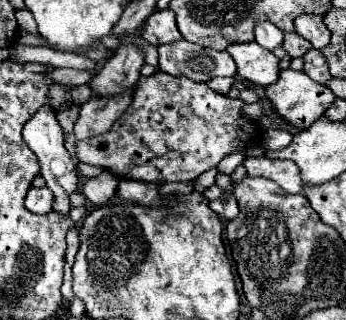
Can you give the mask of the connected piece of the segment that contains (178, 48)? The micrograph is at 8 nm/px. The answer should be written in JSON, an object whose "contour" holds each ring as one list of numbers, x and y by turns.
{"contour":[[176,41,158,47,158,69,170,75,184,75,196,83,208,83,214,77,234,77,236,63,228,51,206,49,196,43]]}

